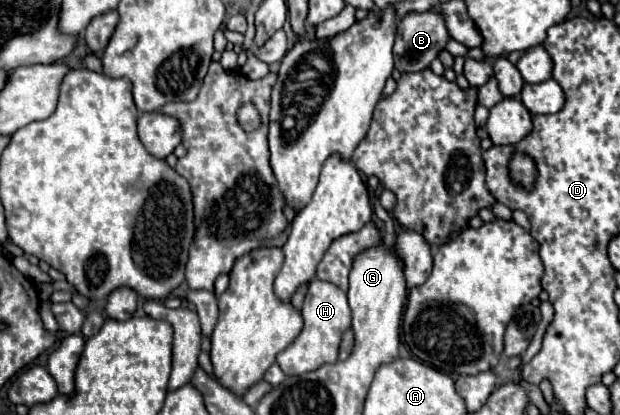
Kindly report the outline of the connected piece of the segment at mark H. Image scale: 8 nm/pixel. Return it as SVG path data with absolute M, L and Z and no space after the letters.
M313 279L309 283L309 291L305 295L301 313L305 319L303 331L297 335L297 339L287 349L283 349L277 355L277 363L287 377L315 371L325 363L335 363L341 337L351 327L351 309L347 305L347 295L337 285L331 285L329 281Z

